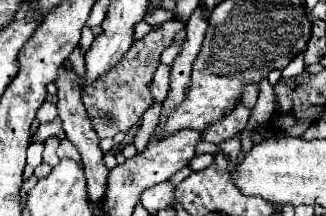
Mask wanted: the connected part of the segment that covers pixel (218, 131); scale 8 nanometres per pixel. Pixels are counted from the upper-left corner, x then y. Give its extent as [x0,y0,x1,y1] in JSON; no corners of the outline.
[203,102,249,144]

